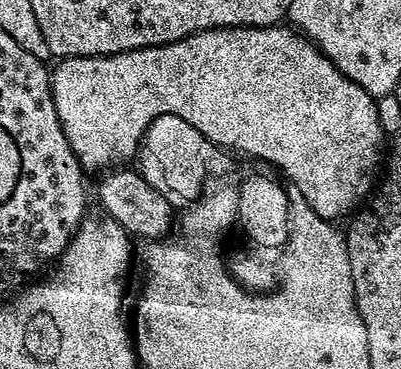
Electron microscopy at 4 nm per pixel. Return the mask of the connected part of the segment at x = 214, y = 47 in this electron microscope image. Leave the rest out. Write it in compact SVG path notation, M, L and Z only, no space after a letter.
M290 25L222 26L190 34L169 44L126 50L120 54L102 54L92 58L65 58L58 65L59 67L56 70L54 67L51 74L53 104L57 108L57 116L61 120L65 140L69 140L84 171L91 172L91 170L99 169L102 171L104 168L119 168L130 163L127 161L130 158L132 161L138 155L139 144L143 141L143 134L149 128L152 120L162 114L170 114L172 119L180 118L188 124L193 124L196 135L206 138L207 141L215 143L220 148L226 148L228 151L230 151L229 149L240 150L241 153L252 154L253 157L260 158L263 162L272 162L291 181L290 185L297 192L301 192L301 196L311 205L313 212L317 212L317 216L322 218L339 220L335 218L345 217L344 219L346 219L372 193L373 187L376 185L377 175L381 170L381 155L385 150L385 133L380 120L378 120L376 99L372 98L369 92L365 92L365 88L361 88L353 80L349 80L349 76L340 72L313 42Z

